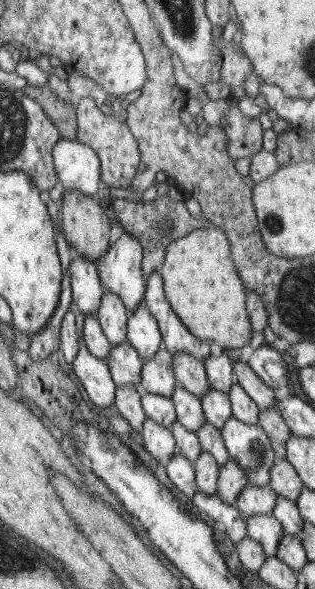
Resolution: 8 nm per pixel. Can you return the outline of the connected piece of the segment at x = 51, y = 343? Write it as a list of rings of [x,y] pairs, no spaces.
[[[68,268],[64,275],[64,281],[62,281],[62,297],[60,297],[54,313],[52,313],[40,333],[34,333],[29,336],[30,347],[28,351],[33,360],[44,360],[53,351],[60,351],[59,343],[62,318],[66,310],[73,305],[71,288],[70,271]]]

